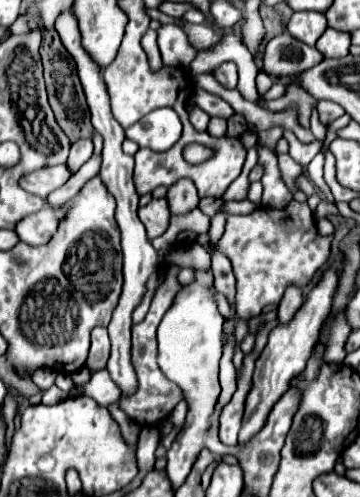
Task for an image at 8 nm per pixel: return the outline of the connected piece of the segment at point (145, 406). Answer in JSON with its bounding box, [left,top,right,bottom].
[120,266,184,426]

